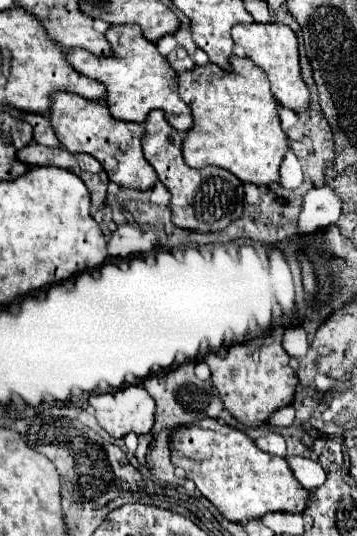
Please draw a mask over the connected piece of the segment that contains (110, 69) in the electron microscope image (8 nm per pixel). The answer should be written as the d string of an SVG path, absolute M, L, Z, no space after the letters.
M136 24L110 26L106 30L106 40L112 48L112 56L94 56L80 48L70 48L66 52L66 60L72 68L76 68L82 76L94 78L106 86L106 108L118 120L144 124L150 110L158 108L166 112L166 120L178 130L188 132L192 128L192 110L178 98L178 76L164 56L156 50L154 42L146 40Z

